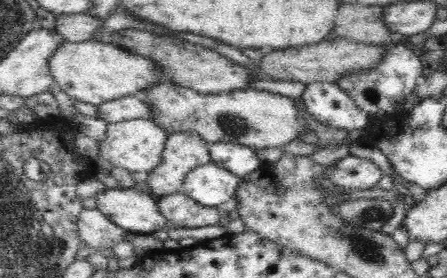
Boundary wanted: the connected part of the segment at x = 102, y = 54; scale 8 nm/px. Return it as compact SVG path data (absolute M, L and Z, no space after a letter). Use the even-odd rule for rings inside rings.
M93 39L82 42L59 43L58 48L46 60L52 84L64 91L70 99L86 104L102 104L107 100L134 95L138 90L161 82L156 77L156 69L148 59L130 53L106 42Z

